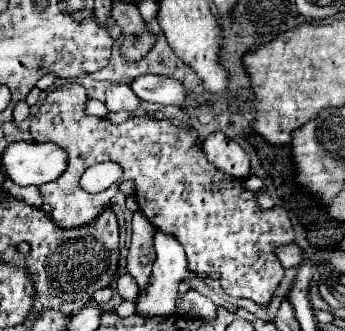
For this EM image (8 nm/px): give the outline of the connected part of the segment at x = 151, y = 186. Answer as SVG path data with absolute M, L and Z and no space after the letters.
M64 84L48 94L30 124L34 142L52 142L68 154L62 176L38 188L44 202L52 206L50 218L60 228L94 222L108 208L118 184L100 194L88 194L78 184L80 176L96 162L118 162L124 168L124 180L134 182L134 196L142 214L158 230L178 238L194 274L218 272L228 296L268 304L284 276L274 248L294 242L288 214L282 208L258 208L254 192L246 192L240 178L216 170L204 152L194 148L196 130L184 130L166 118L156 120L152 116L130 116L122 124L112 124L106 118L86 116L84 102L86 90L80 84Z

